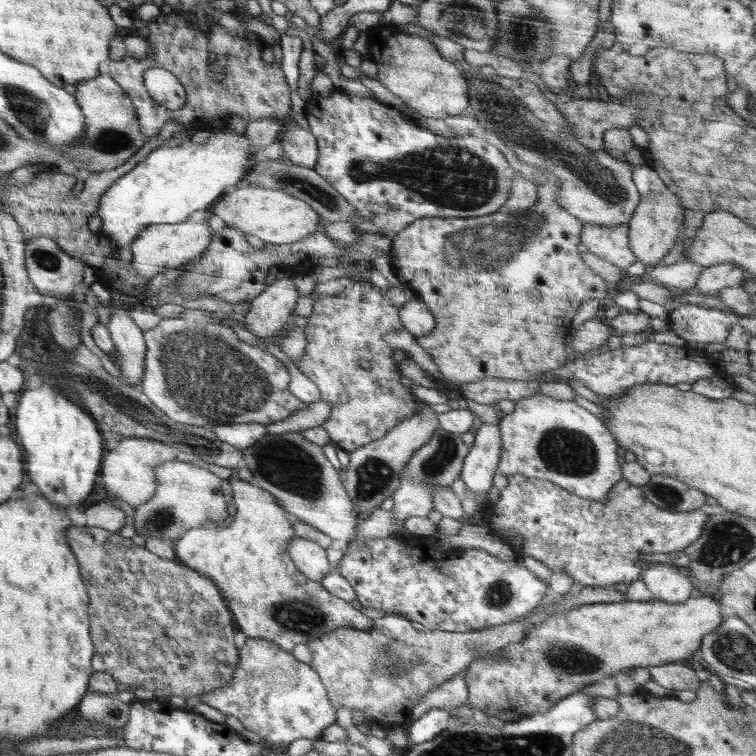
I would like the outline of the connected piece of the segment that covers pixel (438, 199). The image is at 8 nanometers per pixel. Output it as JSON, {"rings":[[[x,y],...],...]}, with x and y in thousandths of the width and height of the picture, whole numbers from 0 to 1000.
{"rings":[[[446,119],[437,127],[419,130],[414,128],[405,135],[401,152],[410,167],[410,175],[418,181],[422,205],[415,217],[415,228],[439,245],[459,266],[470,275],[470,284],[463,292],[472,292],[476,288],[481,295],[492,294],[504,304],[528,308],[530,304],[545,296],[550,290],[561,287],[579,288],[630,288],[640,284],[649,284],[651,280],[664,278],[665,270],[673,263],[677,237],[683,231],[681,226],[672,218],[672,213],[664,201],[653,192],[646,189],[639,181],[628,181],[626,177],[611,180],[582,180],[582,176],[571,175],[565,169],[549,163],[542,153],[526,147],[526,144],[507,139],[497,131],[478,130]]]}

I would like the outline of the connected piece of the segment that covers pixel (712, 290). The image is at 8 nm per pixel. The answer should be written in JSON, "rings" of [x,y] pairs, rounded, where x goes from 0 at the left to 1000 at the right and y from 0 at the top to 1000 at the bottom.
{"rings":[[[968,348],[950,349],[930,357],[917,385],[947,392],[952,384],[981,378],[987,369],[988,365],[976,352]]]}

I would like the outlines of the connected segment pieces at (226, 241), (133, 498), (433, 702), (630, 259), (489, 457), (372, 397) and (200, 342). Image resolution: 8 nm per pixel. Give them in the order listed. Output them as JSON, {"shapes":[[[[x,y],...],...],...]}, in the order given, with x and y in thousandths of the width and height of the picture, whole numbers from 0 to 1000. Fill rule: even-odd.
{"shapes":[[[[296,300],[286,306],[280,311],[280,320],[272,328],[271,333],[265,340],[258,340],[254,345],[246,348],[246,357],[235,365],[235,377],[238,377],[238,390],[249,394],[259,394],[269,389],[287,392],[304,402],[315,399],[331,398],[339,396],[352,381],[352,364],[360,352],[365,349],[392,349],[399,344],[413,341],[413,349],[423,353],[447,353],[450,349],[450,336],[455,333],[454,324],[439,317],[427,304],[421,304],[417,308],[403,312],[403,316],[397,320],[386,320],[386,323],[358,323],[352,321],[348,331],[336,331],[331,323],[325,320],[324,311],[312,302]]],[[[172,578],[157,582],[156,590],[138,603],[134,627],[146,656],[160,659],[179,671],[198,661],[206,651],[208,635],[202,622],[205,616],[229,608],[254,612],[259,611],[259,607],[259,602],[243,601],[243,597],[212,583],[193,578]]],[[[612,886],[562,918],[556,931],[546,938],[542,951],[548,955],[573,937],[591,937],[604,942],[610,934],[618,931],[619,919],[620,913],[615,901],[615,886]]],[[[771,295],[767,308],[767,324],[775,325],[782,336],[811,348],[828,357],[843,345],[832,320],[832,298],[795,299]]],[[[640,558],[627,575],[628,583],[612,608],[608,632],[616,639],[623,657],[634,664],[628,656],[643,657],[651,631],[657,626],[665,590],[659,562]]],[[[470,374],[452,384],[444,392],[433,392],[419,396],[402,434],[405,450],[407,451],[402,470],[392,475],[392,484],[410,500],[421,519],[423,529],[440,534],[439,545],[426,563],[433,569],[438,586],[444,593],[468,598],[478,590],[489,587],[495,582],[513,574],[529,557],[542,553],[556,541],[558,532],[546,521],[544,513],[529,507],[530,491],[526,488],[529,466],[515,458],[507,444],[511,440],[534,437],[534,430],[526,422],[526,407],[511,396],[508,384],[495,380],[487,374]],[[476,476],[487,476],[489,488],[481,488]]],[[[246,409],[237,421],[214,422],[189,446],[194,462],[185,513],[234,560],[274,566],[331,558],[356,562],[406,540],[381,517],[380,484],[357,466],[315,448],[292,417]]]]}

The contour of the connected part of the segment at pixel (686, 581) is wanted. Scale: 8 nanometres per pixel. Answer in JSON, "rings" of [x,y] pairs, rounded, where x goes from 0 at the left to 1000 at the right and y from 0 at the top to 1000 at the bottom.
{"rings":[[[886,745],[858,747],[847,766],[868,792],[882,798],[905,796],[921,783],[921,770],[915,763]]]}

